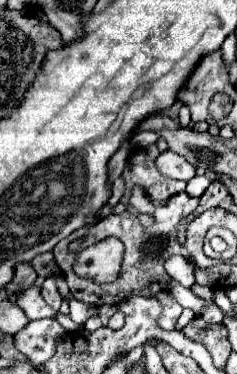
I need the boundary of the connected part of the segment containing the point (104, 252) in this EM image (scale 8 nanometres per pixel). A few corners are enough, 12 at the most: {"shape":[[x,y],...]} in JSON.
{"shape":[[101,240],[77,254],[73,272],[95,284],[121,274],[121,240]]}

